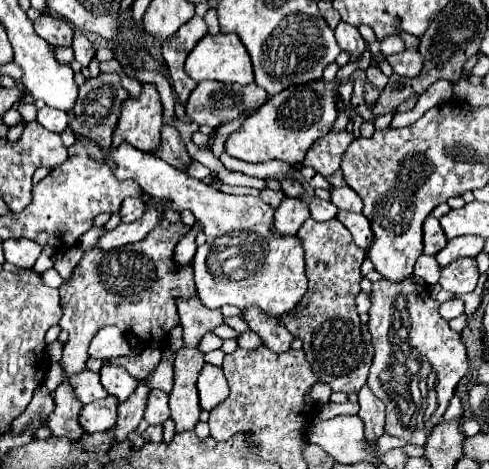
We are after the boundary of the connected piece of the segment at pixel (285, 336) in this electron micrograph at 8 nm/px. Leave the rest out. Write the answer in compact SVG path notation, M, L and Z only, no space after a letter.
M244 310L244 320L248 326L262 338L264 346L268 346L272 352L288 352L290 342L294 336L280 324L268 318L268 314L260 310Z

